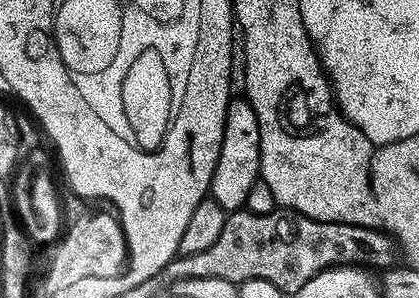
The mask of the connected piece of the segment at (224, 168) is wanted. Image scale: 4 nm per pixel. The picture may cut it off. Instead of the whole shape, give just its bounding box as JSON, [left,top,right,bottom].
[210,96,262,211]

